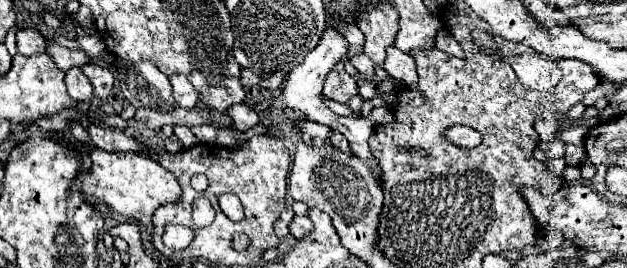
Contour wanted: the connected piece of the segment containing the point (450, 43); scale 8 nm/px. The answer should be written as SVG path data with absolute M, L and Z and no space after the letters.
M440 29L435 39L435 47L447 54L452 54L458 58L464 58L464 52L460 45L446 29Z

